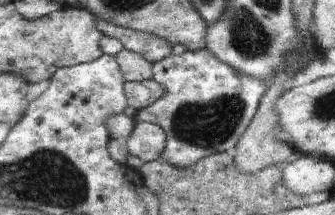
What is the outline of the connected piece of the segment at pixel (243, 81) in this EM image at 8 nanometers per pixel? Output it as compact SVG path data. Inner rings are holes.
M206 47L196 52L186 51L176 56L170 55L152 66L152 79L164 88L164 96L154 104L137 111L134 118L160 126L166 133L166 146L160 158L164 158L168 164L176 168L188 168L210 154L231 153L234 144L240 140L240 136L252 122L272 77L270 74L266 80L258 80L252 76L244 76L230 68L226 62L220 62Z

